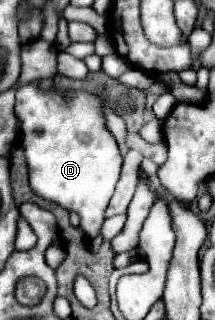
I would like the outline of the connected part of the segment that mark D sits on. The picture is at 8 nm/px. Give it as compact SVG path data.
M34 80L18 84L16 116L21 121L20 144L28 164L30 188L36 196L76 212L84 234L90 240L96 238L123 165L118 144L102 116L102 98L88 90L42 90Z

